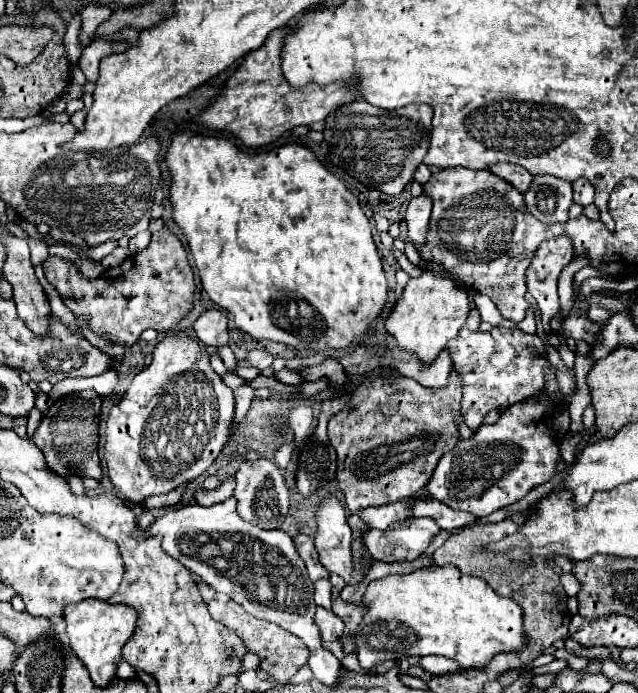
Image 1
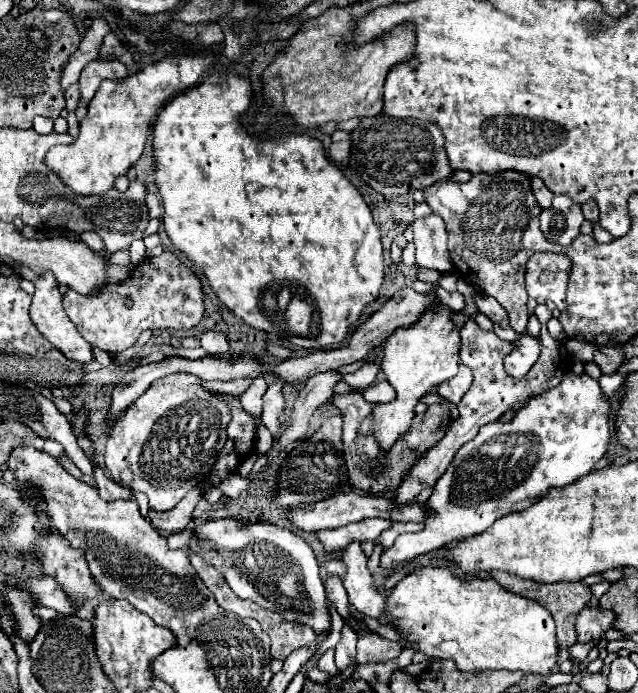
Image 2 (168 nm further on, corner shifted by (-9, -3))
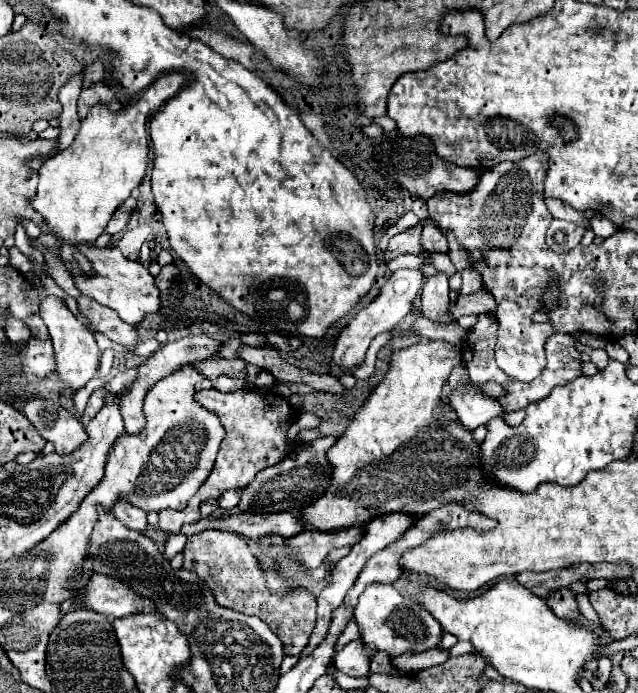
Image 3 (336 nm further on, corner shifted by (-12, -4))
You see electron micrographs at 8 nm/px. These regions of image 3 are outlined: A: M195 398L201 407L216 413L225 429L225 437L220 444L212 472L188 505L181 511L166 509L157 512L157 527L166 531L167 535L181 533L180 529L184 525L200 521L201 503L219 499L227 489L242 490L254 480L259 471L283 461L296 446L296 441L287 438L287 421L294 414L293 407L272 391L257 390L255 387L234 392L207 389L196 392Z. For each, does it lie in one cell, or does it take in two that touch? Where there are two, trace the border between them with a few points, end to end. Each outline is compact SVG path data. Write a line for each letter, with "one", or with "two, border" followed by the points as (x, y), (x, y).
A: one

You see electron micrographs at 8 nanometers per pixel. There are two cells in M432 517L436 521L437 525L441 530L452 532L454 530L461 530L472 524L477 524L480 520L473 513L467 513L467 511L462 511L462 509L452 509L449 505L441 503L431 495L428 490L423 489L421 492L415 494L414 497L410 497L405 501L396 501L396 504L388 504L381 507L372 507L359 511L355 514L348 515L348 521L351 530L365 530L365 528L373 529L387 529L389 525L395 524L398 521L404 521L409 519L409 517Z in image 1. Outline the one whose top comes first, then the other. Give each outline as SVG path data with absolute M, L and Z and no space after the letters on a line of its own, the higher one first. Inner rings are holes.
M423 489L405 501L396 501L396 504L388 504L381 507L372 507L348 515L351 530L365 530L365 528L387 529L389 525L398 521L409 519L412 515L412 504L414 501L428 500L431 495L428 490Z
M434 498L414 501L411 516L432 517L441 530L449 532L477 524L480 520L473 513L467 513L467 511L462 511L462 509L452 509L449 505L445 505Z

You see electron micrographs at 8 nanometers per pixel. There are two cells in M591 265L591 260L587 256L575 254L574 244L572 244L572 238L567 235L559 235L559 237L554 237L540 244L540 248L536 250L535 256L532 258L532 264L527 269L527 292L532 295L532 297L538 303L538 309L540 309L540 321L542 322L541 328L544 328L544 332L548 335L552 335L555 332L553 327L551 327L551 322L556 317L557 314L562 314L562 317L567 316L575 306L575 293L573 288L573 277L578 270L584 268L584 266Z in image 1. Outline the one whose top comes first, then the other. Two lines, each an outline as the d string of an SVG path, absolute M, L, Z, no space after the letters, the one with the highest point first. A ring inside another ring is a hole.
M559 235L540 244L527 269L527 292L538 303L541 328L548 335L555 332L551 322L560 313L557 283L560 272L576 257L572 238Z
M578 254L576 257L566 265L560 272L559 280L557 283L557 292L560 305L560 314L562 317L567 316L575 306L575 293L573 288L573 277L578 270L584 266L591 265L591 260L587 256Z

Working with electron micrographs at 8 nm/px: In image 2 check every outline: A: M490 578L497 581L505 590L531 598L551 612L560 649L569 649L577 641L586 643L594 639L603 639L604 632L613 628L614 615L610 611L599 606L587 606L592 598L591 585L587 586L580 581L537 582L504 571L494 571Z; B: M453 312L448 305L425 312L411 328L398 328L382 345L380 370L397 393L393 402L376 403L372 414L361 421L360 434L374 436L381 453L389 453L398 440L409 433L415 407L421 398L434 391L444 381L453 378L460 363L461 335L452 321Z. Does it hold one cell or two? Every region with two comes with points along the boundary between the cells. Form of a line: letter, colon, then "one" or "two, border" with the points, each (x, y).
A: two, border (586, 604), (578, 612), (574, 620), (574, 632), (578, 640)
B: one

